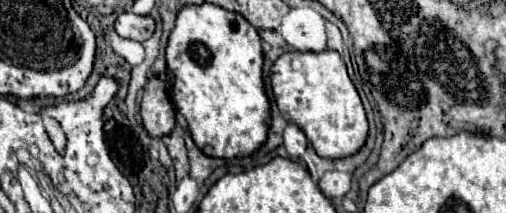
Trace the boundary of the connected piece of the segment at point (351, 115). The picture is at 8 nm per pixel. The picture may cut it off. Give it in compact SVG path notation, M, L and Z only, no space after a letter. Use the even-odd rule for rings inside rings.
M325 50L321 54L315 54L315 52L283 54L283 58L279 58L271 70L271 88L275 94L275 102L281 110L281 116L287 122L297 124L307 134L307 140L311 142L311 146L321 158L331 158L331 160L347 158L347 156L357 154L365 146L367 136L369 136L369 122L365 116L365 108L357 94L355 84L351 82L347 74L345 62L335 50Z

